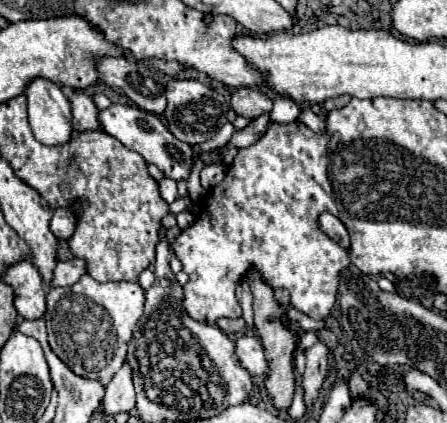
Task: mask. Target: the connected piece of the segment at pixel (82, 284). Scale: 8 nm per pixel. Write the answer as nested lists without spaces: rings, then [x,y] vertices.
[[[84,274],[74,286],[50,288],[46,298],[46,326],[52,352],[78,376],[108,384],[120,370],[132,330],[144,310],[144,290],[136,282],[98,282]]]

